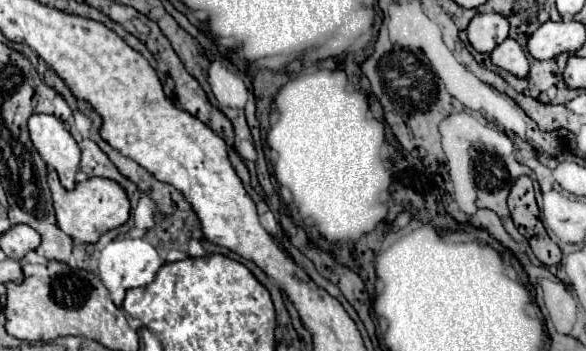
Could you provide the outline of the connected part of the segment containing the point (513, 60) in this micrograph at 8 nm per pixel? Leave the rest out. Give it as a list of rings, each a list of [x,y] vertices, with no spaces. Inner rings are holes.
[[[506,38],[502,44],[498,44],[492,54],[492,64],[496,64],[502,70],[512,72],[518,78],[524,78],[528,74],[528,60],[524,50],[518,46],[518,42],[514,42],[512,38]]]

